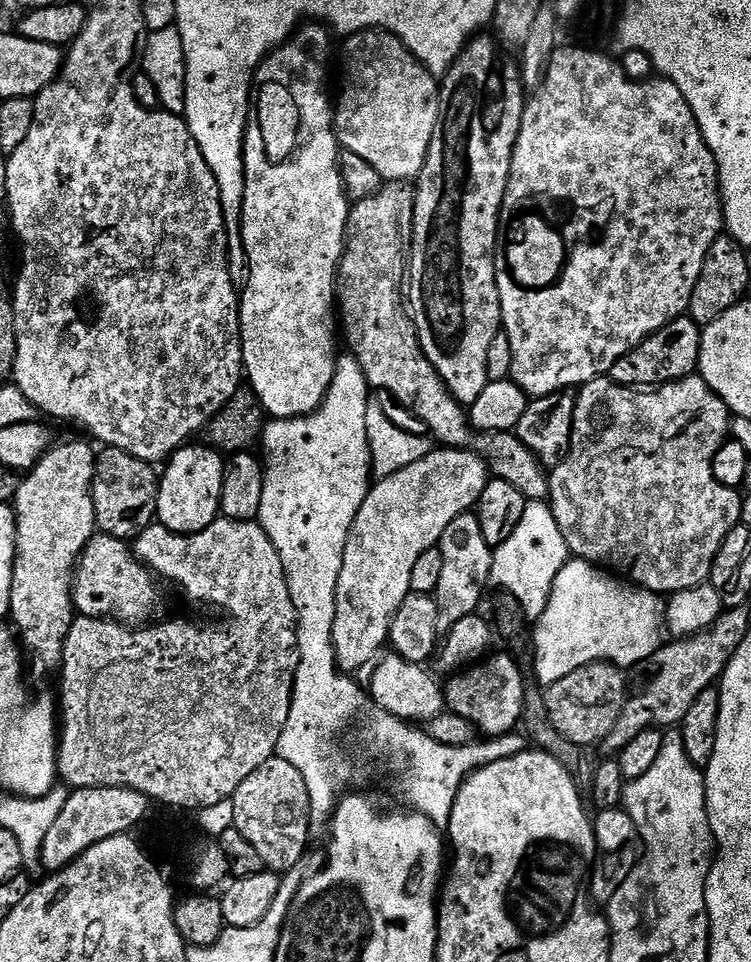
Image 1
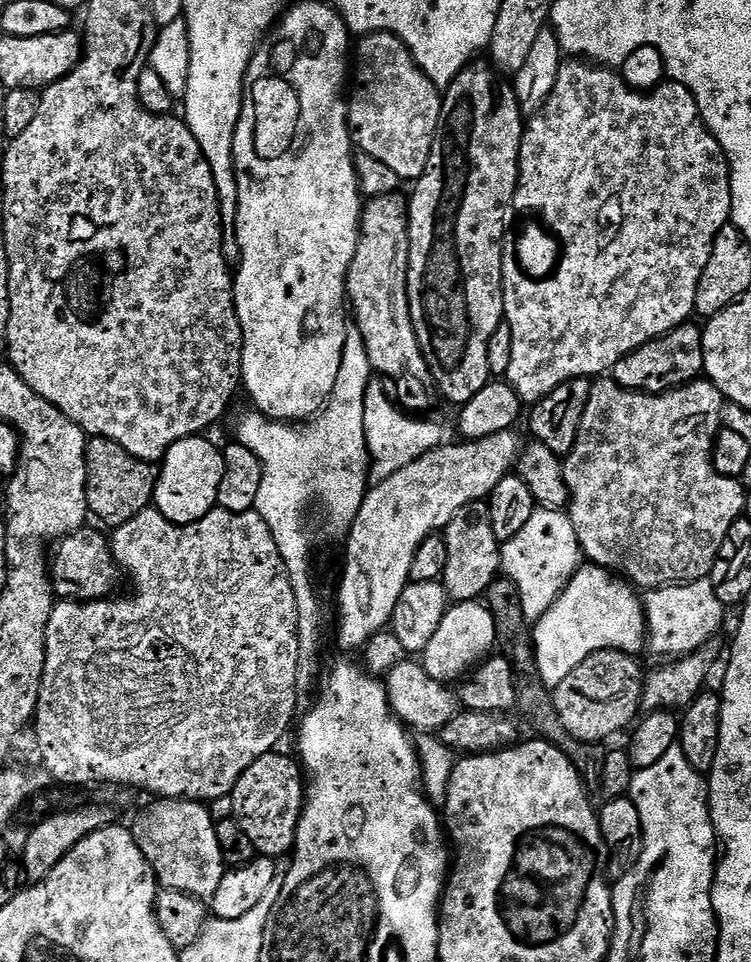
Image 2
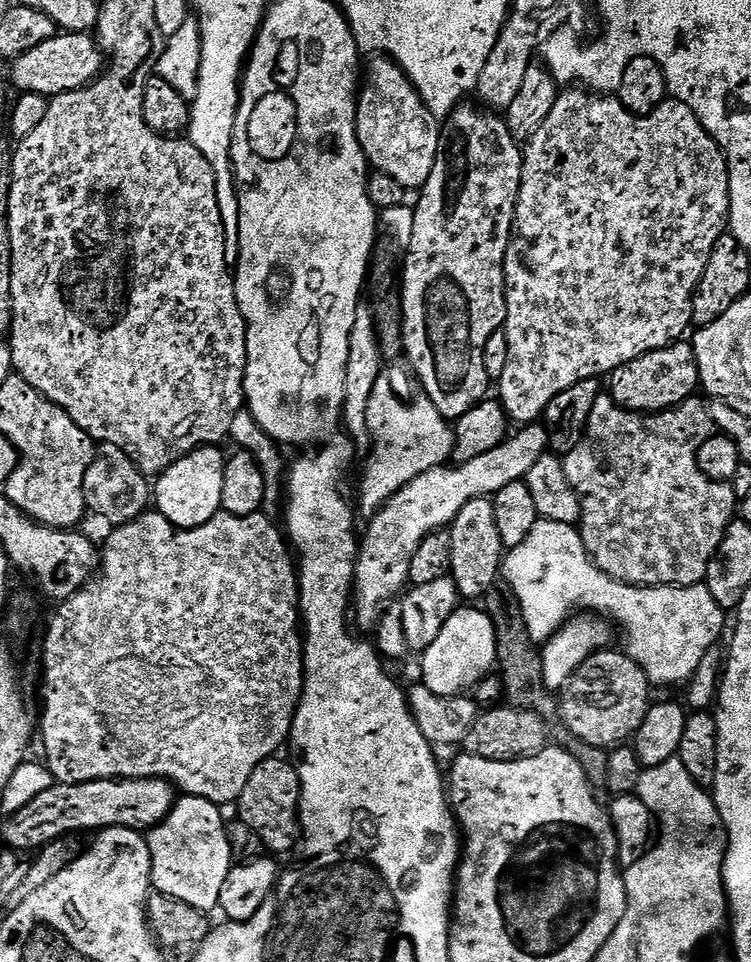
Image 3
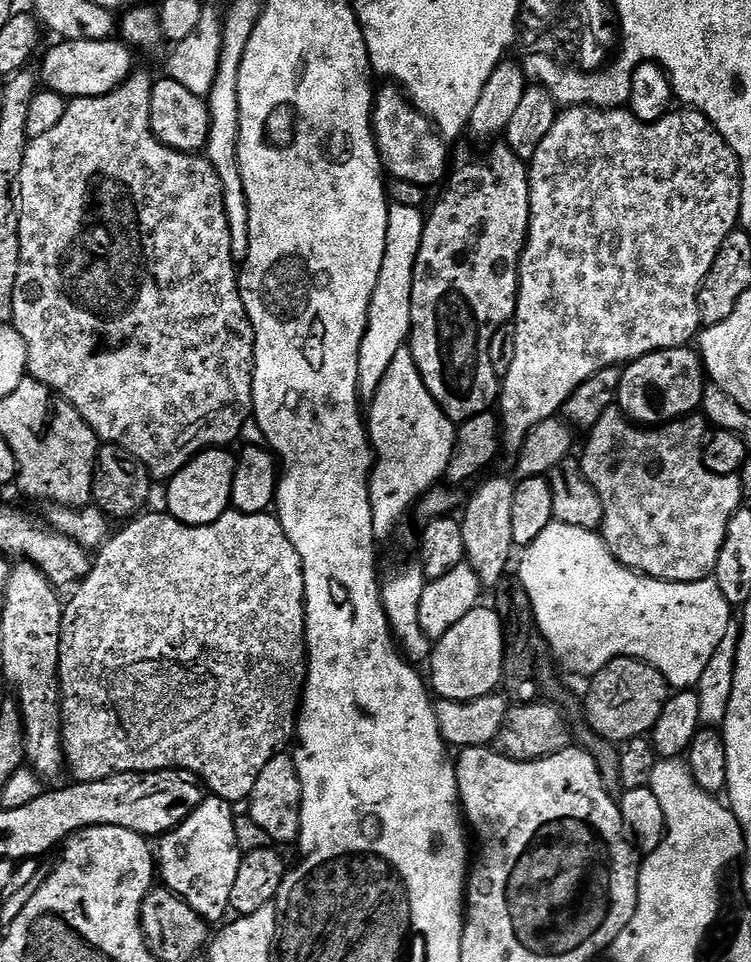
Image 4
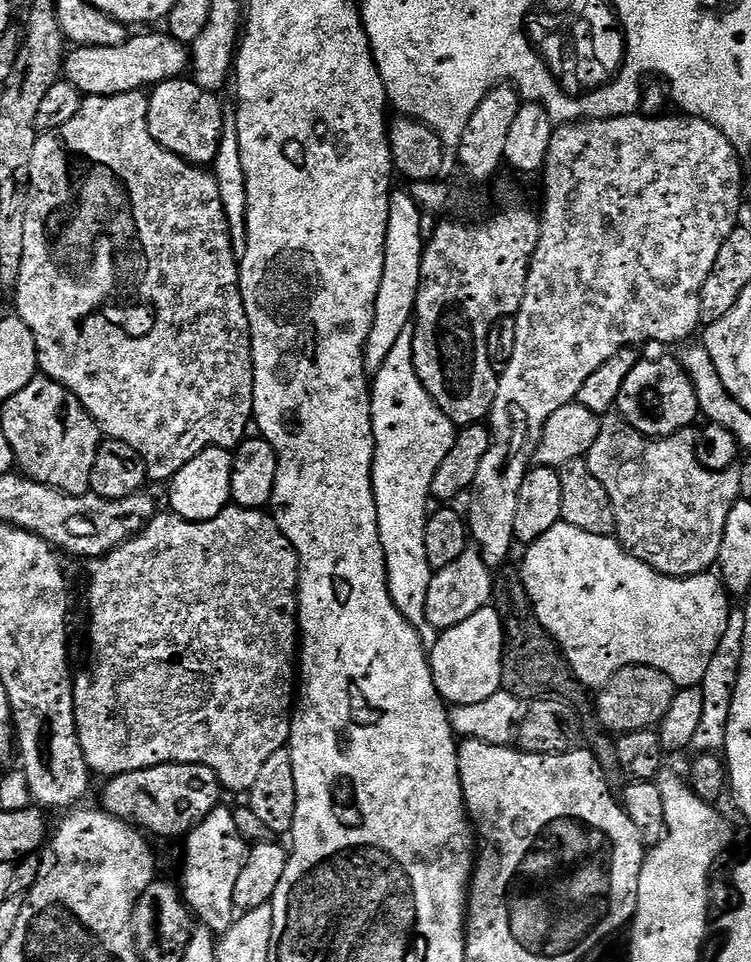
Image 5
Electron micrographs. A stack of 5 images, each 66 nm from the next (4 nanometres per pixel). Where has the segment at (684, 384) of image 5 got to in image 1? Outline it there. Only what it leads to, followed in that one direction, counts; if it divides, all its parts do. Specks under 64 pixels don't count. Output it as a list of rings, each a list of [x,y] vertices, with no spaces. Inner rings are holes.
[[[687,315],[671,320],[662,330],[653,336],[647,336],[633,352],[627,352],[612,367],[610,376],[617,384],[629,386],[659,386],[672,384],[676,380],[684,380],[693,375],[700,366],[701,325]]]

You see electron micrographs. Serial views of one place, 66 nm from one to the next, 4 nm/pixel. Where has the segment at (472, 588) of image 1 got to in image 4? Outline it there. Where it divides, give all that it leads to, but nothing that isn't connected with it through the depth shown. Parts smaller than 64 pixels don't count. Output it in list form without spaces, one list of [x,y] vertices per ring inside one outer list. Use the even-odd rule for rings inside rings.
[[[496,476],[488,480],[468,500],[464,508],[464,516],[459,517],[462,526],[462,542],[464,543],[464,559],[474,570],[481,585],[499,585],[505,579],[504,567],[512,556],[514,545],[510,530],[510,506],[512,505],[513,481],[503,480]]]

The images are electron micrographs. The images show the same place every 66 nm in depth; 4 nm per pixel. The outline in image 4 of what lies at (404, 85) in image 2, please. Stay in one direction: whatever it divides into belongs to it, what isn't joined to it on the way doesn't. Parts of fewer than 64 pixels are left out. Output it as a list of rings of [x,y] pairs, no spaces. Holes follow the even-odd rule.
[[[391,87],[384,88],[381,92],[379,89],[372,101],[372,133],[376,136],[376,145],[380,151],[380,161],[384,163],[389,177],[405,180],[411,184],[429,186],[428,184],[434,183],[440,175],[441,179],[449,167],[448,152],[444,149],[446,141],[434,127],[432,121],[412,105],[412,101],[404,95],[399,87]]]

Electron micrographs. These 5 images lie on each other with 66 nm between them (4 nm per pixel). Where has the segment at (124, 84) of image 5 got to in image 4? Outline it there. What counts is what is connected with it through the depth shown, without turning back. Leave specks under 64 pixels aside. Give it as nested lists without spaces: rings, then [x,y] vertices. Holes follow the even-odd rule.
[[[123,39],[60,40],[44,56],[38,67],[43,87],[65,98],[94,98],[112,92],[134,71],[133,49]]]

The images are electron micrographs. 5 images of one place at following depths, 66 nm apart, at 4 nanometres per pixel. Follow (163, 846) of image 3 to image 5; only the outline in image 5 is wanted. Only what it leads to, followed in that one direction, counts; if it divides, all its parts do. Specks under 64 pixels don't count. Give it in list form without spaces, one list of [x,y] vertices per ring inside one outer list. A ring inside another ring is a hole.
[[[217,805],[201,824],[187,833],[182,882],[180,881],[185,904],[195,919],[216,936],[227,933],[236,921],[233,890],[248,849],[234,823],[234,810],[225,806]]]

